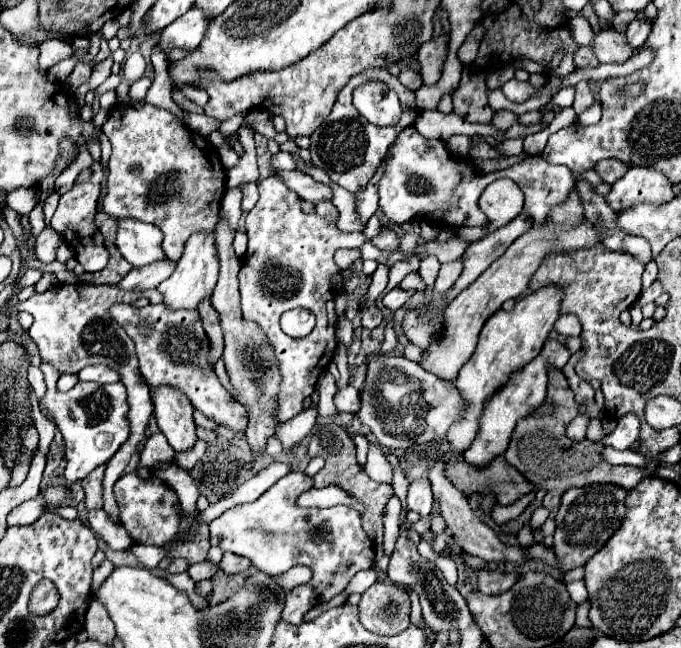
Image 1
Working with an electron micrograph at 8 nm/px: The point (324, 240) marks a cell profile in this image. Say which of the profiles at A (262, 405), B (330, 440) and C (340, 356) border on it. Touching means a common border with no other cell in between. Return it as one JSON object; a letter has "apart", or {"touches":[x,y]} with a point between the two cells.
{"A":{"touches":[265,336]},"B":"apart","C":{"touches":[333,352]}}

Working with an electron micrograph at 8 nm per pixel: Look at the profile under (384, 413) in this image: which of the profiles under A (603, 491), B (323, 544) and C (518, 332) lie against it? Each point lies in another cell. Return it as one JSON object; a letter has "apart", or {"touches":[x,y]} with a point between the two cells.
{"A":"apart","B":"apart","C":{"touches":[464,401]}}

